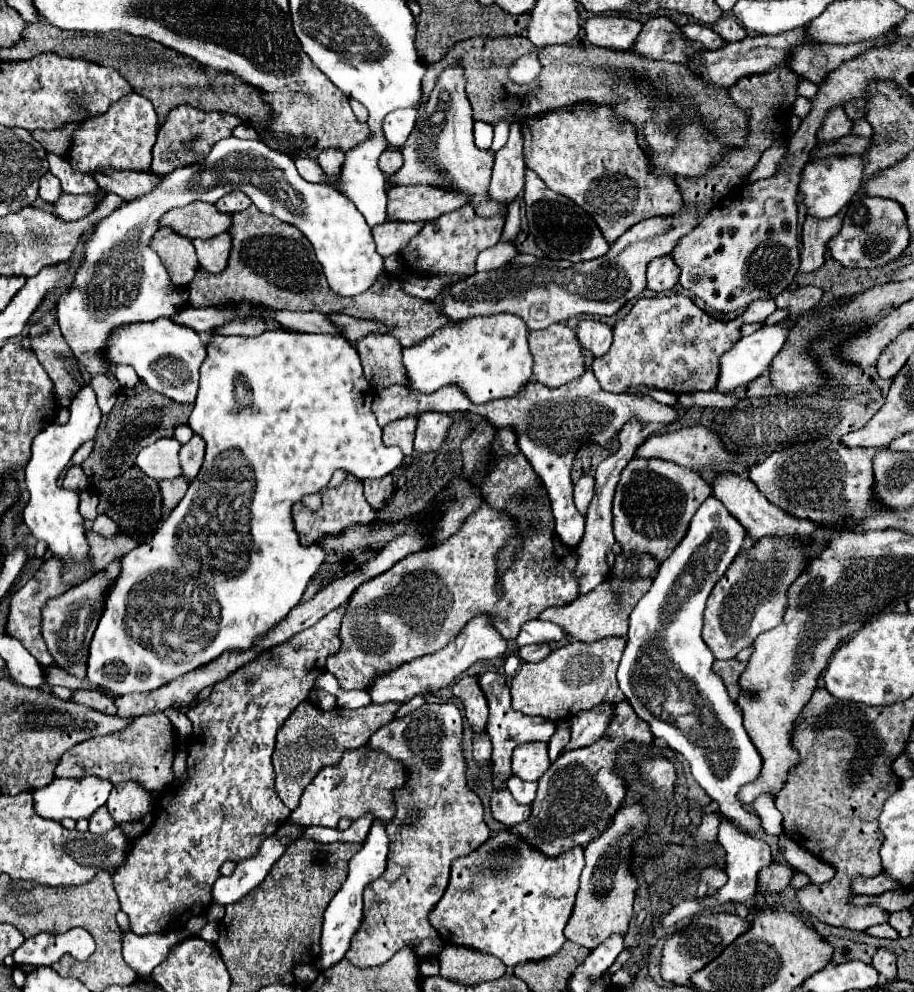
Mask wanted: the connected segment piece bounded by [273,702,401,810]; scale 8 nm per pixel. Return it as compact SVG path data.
M385 702L385 704L369 704L367 708L357 708L357 710L333 708L331 712L325 712L311 704L299 704L285 720L285 724L279 728L277 746L273 752L275 790L281 802L287 808L295 810L307 784L325 766L337 766L337 762L341 762L343 758L343 752L365 746L371 734L375 734L381 726L389 724L395 718L399 706L401 704L397 702Z

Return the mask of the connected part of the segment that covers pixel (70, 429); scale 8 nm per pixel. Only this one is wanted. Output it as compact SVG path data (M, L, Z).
M85 386L75 395L69 406L71 418L67 424L51 424L41 430L33 440L33 456L25 468L25 482L29 488L29 504L23 510L23 520L37 540L47 542L47 550L61 562L61 582L73 586L75 582L95 576L95 568L89 556L89 540L83 516L79 514L79 494L57 486L59 474L67 468L73 452L87 440L93 440L101 421L102 413L97 405L96 394Z

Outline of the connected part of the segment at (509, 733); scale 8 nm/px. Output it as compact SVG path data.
M485 672L477 676L479 686L487 698L489 704L489 722L487 722L487 734L493 742L493 760L491 760L491 774L493 774L493 788L495 790L507 790L507 780L513 776L511 772L511 754L513 748L517 744L523 744L527 740L543 740L547 742L555 728L551 720L545 720L541 716L525 716L517 710L511 708L511 694L509 694L509 686L503 674L495 674L495 672Z

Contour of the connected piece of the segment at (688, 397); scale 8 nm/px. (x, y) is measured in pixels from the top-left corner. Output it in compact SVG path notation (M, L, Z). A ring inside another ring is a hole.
M698 391L694 393L679 394L677 401L686 407L702 406L719 409L731 409L735 407L739 400L732 396L726 396L712 391Z

